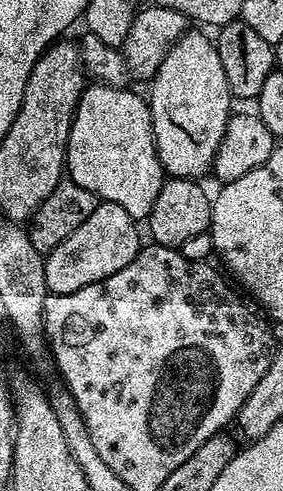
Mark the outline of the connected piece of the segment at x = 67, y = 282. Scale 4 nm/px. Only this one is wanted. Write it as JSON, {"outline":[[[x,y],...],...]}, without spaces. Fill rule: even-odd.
{"outline":[[[100,201],[96,209],[58,247],[44,257],[44,274],[49,293],[73,293],[82,287],[90,287],[90,283],[98,283],[126,267],[142,248],[140,233],[136,230],[137,222],[118,203]]]}

